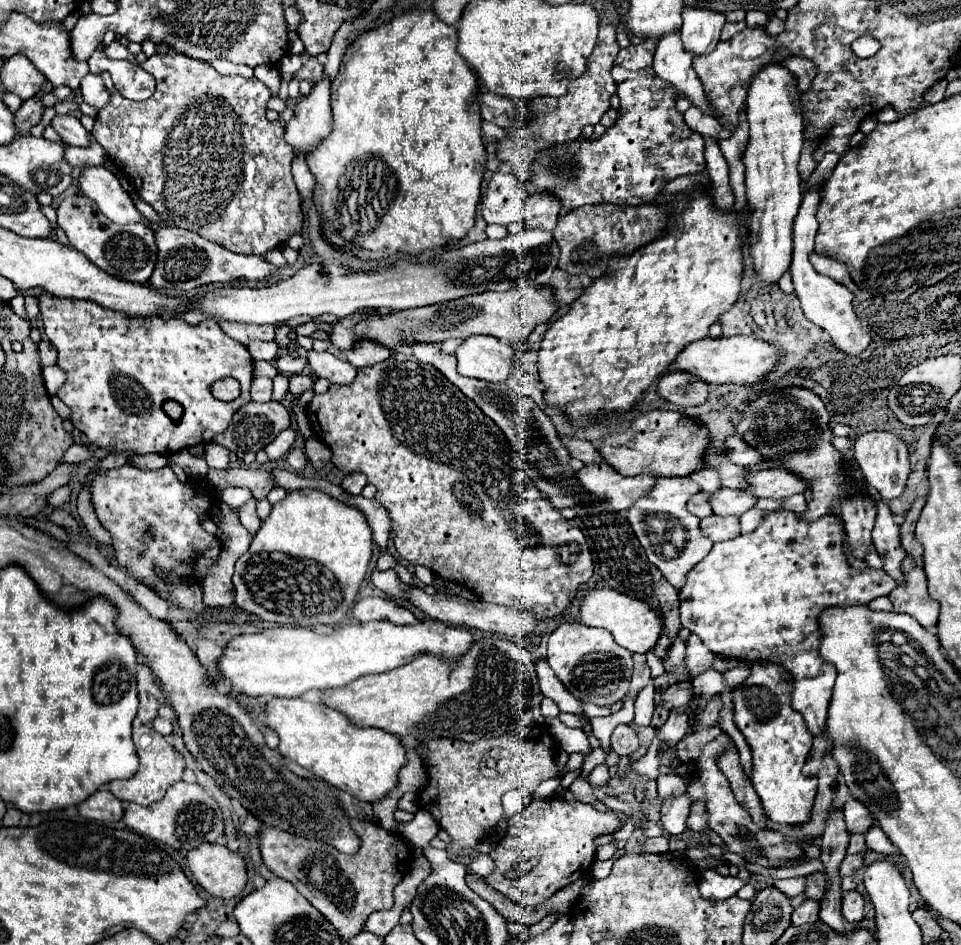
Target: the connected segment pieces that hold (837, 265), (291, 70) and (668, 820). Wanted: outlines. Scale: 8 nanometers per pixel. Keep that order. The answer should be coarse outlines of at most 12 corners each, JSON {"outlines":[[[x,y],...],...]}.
{"outlines":[[[812,252],[816,272],[834,278],[850,292],[858,292],[848,268],[836,258]],[[296,54],[280,60],[278,70],[282,76],[290,78],[302,66]],[[692,798],[662,800],[662,828],[674,836],[686,830]]]}

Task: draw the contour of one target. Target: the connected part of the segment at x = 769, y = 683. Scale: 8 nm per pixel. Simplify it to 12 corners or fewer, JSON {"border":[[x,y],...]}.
{"border":[[752,664],[732,690],[772,822],[810,820],[812,734],[786,668]]}

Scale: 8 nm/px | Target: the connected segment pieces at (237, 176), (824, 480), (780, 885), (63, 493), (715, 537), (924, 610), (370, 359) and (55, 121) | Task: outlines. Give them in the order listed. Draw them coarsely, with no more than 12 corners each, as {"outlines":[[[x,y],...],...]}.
{"outlines":[[[178,52],[94,138],[166,224],[262,256],[302,230],[270,88]],[[806,388],[750,402],[736,422],[766,456],[810,482],[818,520],[846,488],[824,402]],[[804,876],[776,880],[790,900],[804,896]],[[69,486],[55,490],[47,499],[47,505],[58,508],[68,502]],[[708,516],[700,530],[712,542],[740,536],[736,516]],[[902,562],[904,582],[892,590],[894,612],[934,628],[938,602],[928,596],[920,562]],[[360,338],[342,356],[356,368],[388,360],[392,350]],[[56,114],[52,128],[68,146],[88,146],[76,116]]]}

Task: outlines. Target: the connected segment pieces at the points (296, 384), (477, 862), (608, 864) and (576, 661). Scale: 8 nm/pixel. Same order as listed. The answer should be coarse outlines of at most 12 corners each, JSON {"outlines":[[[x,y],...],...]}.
{"outlines":[[[302,374],[290,376],[288,392],[300,396],[312,390],[312,378]],[[478,854],[470,860],[470,874],[486,878],[494,862],[488,854]],[[624,849],[616,852],[606,861],[595,860],[592,864],[594,879],[607,877],[614,860],[625,853]],[[562,624],[548,664],[580,702],[628,692],[632,654],[608,630]]]}

